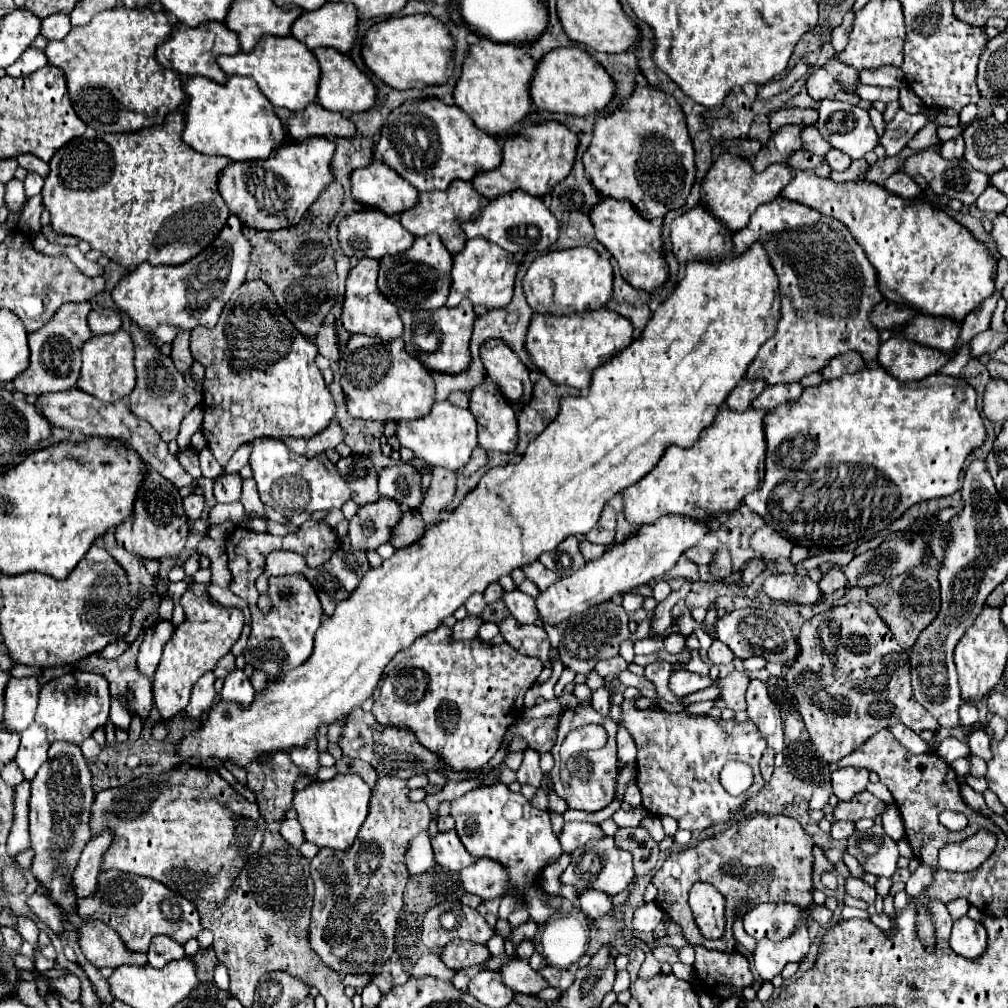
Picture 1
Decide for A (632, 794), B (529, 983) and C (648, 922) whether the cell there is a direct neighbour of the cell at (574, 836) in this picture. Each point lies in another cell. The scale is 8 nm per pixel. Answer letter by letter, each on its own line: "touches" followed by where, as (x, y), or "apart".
A: apart
B: apart
C: apart

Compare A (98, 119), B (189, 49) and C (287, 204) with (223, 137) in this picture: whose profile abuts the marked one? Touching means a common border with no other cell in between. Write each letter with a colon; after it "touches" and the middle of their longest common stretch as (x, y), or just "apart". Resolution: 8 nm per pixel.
A: touches (185, 92)
B: touches (208, 79)
C: touches (259, 159)

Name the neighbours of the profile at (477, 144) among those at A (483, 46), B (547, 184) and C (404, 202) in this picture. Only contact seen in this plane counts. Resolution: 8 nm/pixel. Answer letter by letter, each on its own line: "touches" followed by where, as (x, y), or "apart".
A: touches (472, 122)
B: touches (491, 169)
C: touches (397, 173)

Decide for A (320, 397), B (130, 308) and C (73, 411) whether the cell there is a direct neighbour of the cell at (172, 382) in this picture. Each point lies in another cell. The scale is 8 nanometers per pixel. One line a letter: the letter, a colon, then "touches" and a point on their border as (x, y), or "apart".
A: touches (202, 396)
B: touches (147, 331)
C: touches (146, 420)

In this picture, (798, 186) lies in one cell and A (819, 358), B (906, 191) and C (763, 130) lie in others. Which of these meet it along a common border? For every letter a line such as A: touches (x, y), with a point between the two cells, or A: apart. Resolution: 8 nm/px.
A: touches (848, 230)
B: touches (899, 196)
C: apart

